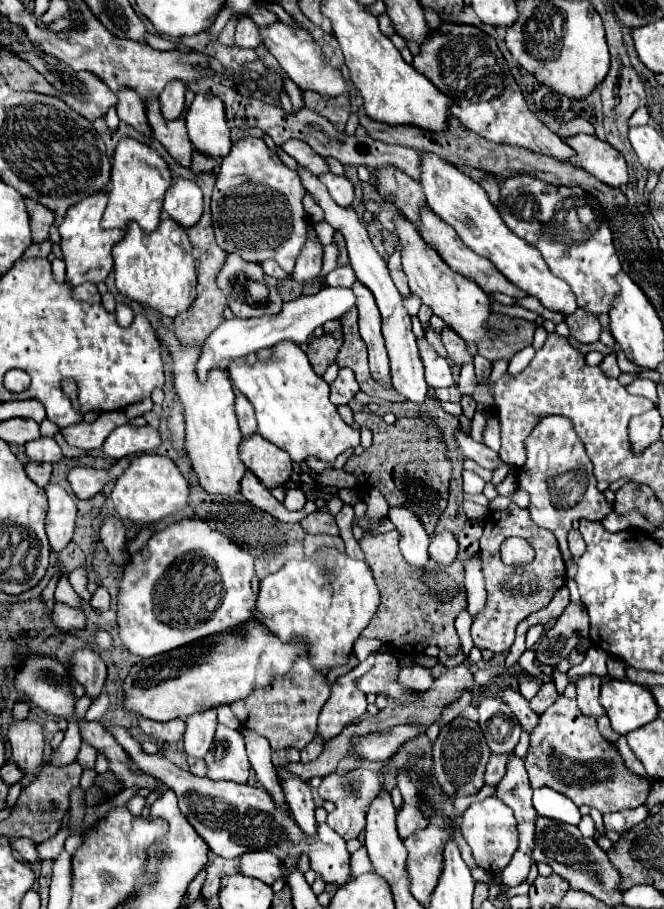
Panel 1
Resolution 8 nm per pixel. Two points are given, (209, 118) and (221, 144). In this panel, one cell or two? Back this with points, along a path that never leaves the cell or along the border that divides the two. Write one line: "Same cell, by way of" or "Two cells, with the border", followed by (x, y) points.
Same cell, by way of (209, 132)

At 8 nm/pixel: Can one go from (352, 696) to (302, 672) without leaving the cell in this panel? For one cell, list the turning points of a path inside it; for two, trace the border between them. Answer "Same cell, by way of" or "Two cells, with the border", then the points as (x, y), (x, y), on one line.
Two cells, with the border (317, 733), (319, 714), (321, 713), (321, 710), (323, 709), (325, 702), (327, 702), (329, 696), (331, 695), (332, 685)

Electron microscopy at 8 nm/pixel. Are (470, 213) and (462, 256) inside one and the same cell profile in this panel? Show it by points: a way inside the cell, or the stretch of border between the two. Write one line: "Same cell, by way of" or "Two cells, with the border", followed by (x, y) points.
Two cells, with the border (431, 209), (441, 220), (444, 220), (455, 229), (459, 238), (465, 243), (465, 246), (468, 246), (479, 256), (489, 259), (499, 272)

